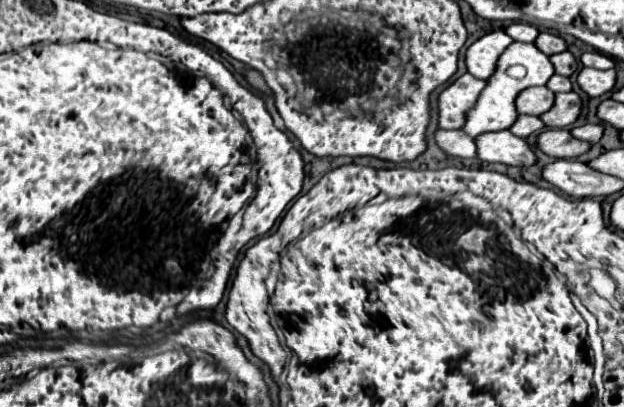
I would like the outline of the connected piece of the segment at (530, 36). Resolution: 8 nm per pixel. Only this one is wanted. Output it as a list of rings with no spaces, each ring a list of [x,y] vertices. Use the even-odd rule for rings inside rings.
[[[512,23],[506,33],[514,39],[514,41],[536,41],[536,37],[540,35],[540,31],[534,27],[534,25],[528,25],[528,23]]]

